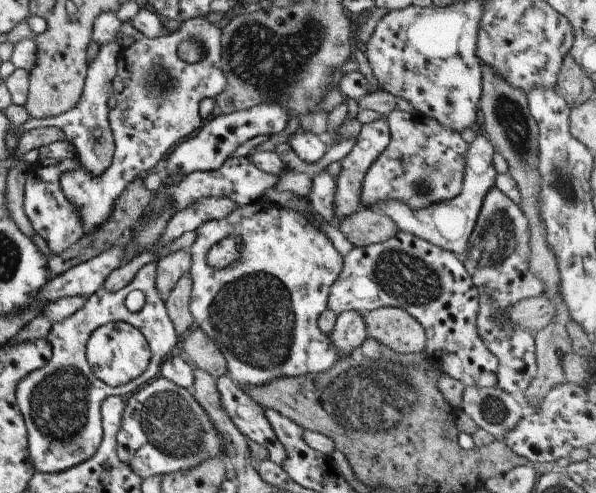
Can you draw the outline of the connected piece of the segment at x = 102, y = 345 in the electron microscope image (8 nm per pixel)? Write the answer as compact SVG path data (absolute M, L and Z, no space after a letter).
M114 321L98 327L88 339L86 354L94 376L111 387L125 385L140 376L148 368L152 356L146 337L139 328L126 321Z

